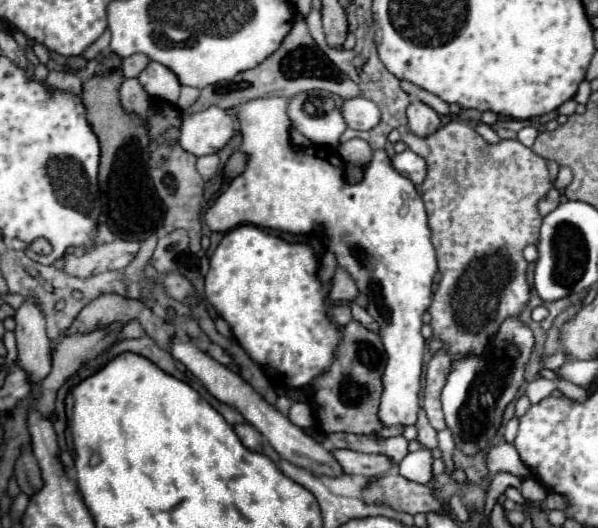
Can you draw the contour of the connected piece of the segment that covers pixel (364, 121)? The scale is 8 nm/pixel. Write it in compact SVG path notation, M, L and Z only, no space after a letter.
M356 97L356 99L344 101L342 115L346 119L346 125L356 131L370 131L380 123L378 105L366 97Z

